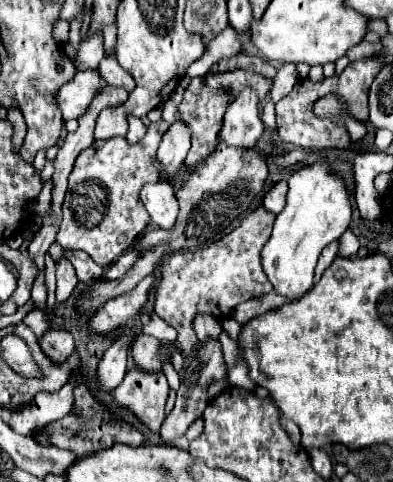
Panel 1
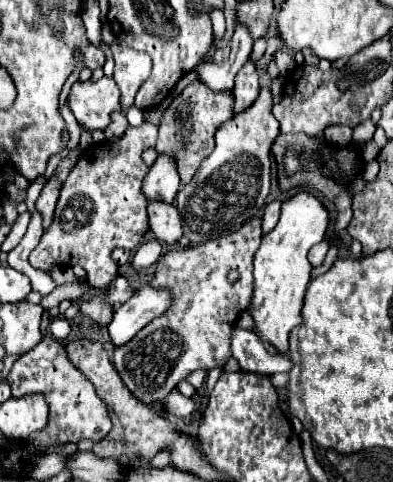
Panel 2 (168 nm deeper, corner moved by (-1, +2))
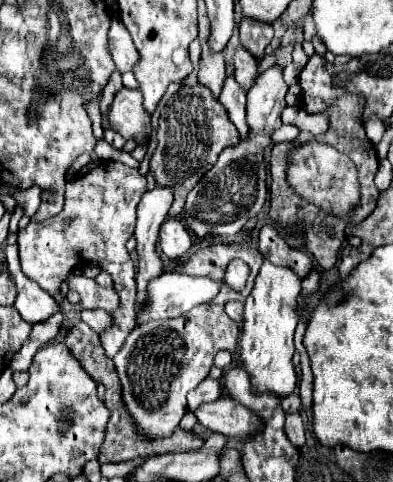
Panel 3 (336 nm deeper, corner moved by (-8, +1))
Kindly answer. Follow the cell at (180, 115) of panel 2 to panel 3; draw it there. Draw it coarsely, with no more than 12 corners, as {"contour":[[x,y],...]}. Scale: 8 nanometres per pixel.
{"contour":[[202,84],[160,110],[150,172],[170,186],[168,218],[238,144],[224,106]]}

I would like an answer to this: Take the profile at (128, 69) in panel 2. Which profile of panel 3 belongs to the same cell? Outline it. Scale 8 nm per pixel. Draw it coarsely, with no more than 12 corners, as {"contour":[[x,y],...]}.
{"contour":[[112,20],[108,40],[120,74],[130,72],[138,52],[120,20]]}

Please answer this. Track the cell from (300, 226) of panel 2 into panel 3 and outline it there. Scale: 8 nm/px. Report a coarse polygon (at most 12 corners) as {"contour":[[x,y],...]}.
{"contour":[[266,260],[238,362],[254,394],[292,394],[302,280]]}

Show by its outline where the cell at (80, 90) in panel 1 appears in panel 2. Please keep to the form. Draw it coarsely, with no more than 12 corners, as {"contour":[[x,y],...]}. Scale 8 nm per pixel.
{"contour":[[113,77],[77,81],[67,105],[87,129],[105,129],[119,111]]}

